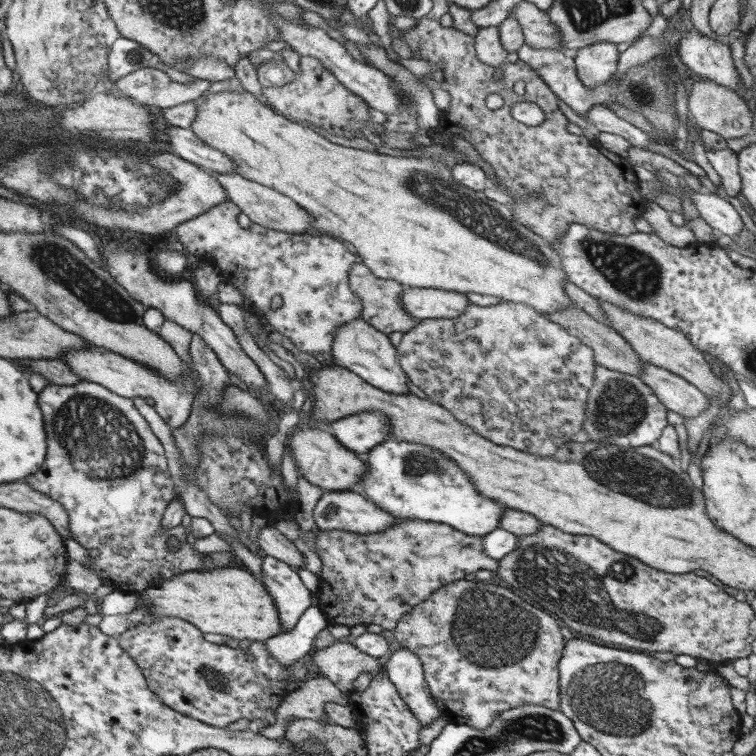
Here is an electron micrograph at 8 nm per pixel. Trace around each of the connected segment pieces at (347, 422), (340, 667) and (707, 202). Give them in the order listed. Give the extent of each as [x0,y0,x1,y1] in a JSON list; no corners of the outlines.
[[331,412,390,453],[312,641,384,693],[686,189,744,238]]

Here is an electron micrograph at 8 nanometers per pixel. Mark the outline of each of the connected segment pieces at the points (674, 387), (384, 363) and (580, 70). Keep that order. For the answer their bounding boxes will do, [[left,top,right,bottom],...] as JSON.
[[639,362,708,419],[330,318,409,394],[573,42,618,87]]

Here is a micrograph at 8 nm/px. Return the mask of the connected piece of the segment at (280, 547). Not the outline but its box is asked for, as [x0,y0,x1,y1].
[255,522,305,568]

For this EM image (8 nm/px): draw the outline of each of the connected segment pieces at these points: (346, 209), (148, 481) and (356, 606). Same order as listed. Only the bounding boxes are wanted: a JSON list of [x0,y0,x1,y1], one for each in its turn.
[[189,91,571,314],[25,380,242,593],[314,520,497,630]]

